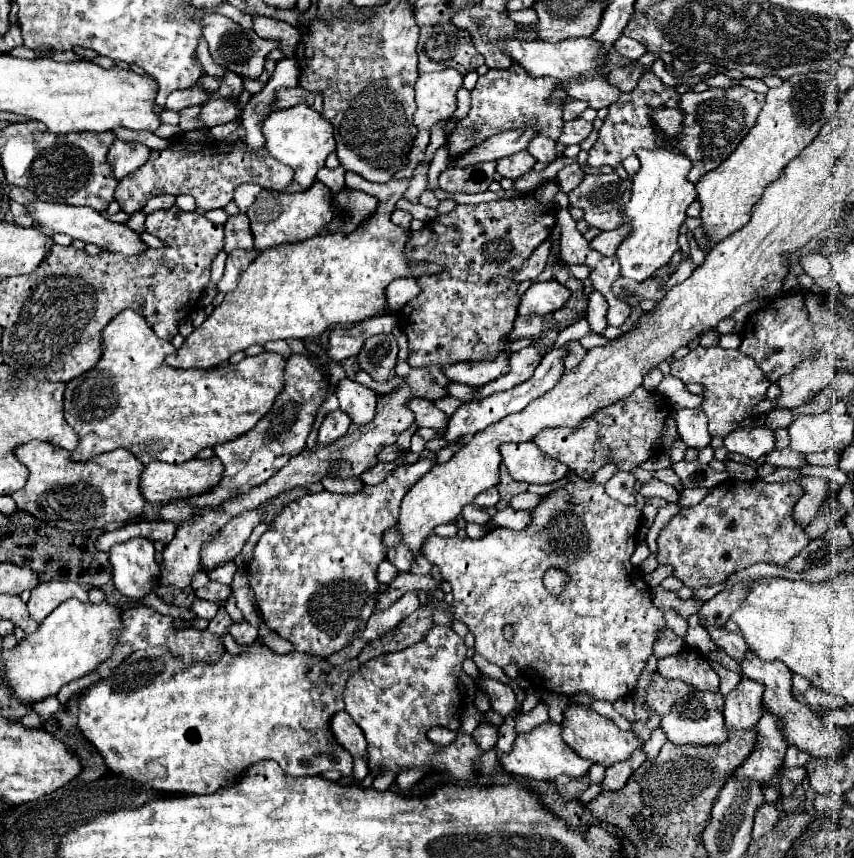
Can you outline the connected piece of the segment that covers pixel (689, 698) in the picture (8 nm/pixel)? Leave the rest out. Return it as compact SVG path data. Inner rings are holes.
M694 691L682 699L676 701L672 711L662 717L660 727L664 729L668 741L682 745L712 745L712 743L724 743L728 739L726 723L724 723L724 695L722 693L710 693L710 691Z

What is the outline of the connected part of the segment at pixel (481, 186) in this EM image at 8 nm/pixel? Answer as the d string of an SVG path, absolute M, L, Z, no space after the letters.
M478 163L470 167L448 167L438 177L438 187L446 193L480 193L488 191L494 181L496 163Z

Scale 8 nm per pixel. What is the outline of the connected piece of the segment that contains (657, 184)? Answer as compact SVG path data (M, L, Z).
M658 107L650 111L650 119L654 129L662 135L664 143L654 149L636 151L636 157L640 159L640 171L632 177L632 199L624 209L624 213L632 219L632 233L622 241L622 245L616 251L616 257L622 265L620 275L634 279L638 283L650 279L656 273L656 269L664 267L680 249L678 229L686 219L686 209L696 199L694 183L686 179L688 171L692 169L690 159L686 159L686 155L682 155L674 147L678 135L682 133L684 113L674 107Z

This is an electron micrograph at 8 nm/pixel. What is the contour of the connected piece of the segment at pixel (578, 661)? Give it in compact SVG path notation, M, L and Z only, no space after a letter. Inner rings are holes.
M570 473L568 485L552 491L532 511L532 523L524 531L496 527L480 539L430 535L430 539L422 543L422 555L426 555L426 559L440 569L442 579L452 585L454 619L462 621L474 635L474 651L478 655L502 669L508 663L516 663L532 683L540 683L548 691L562 695L584 691L594 699L614 703L634 693L638 677L653 653L656 631L664 627L662 611L652 603L650 589L638 567L630 563L640 523L642 513L636 505L626 507L610 499L604 485L594 485L590 479ZM548 567L570 573L570 583L560 597L544 589L542 577ZM506 625L514 629L514 637L508 641L502 633Z

